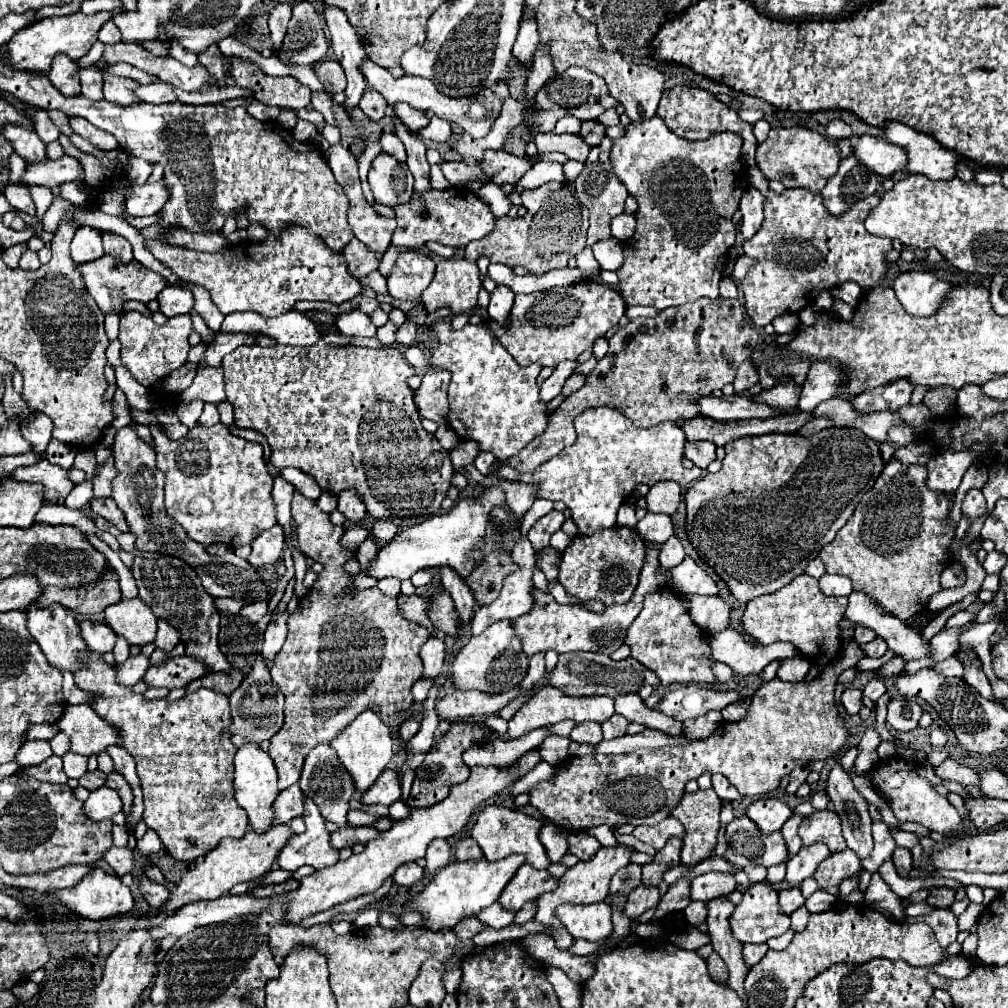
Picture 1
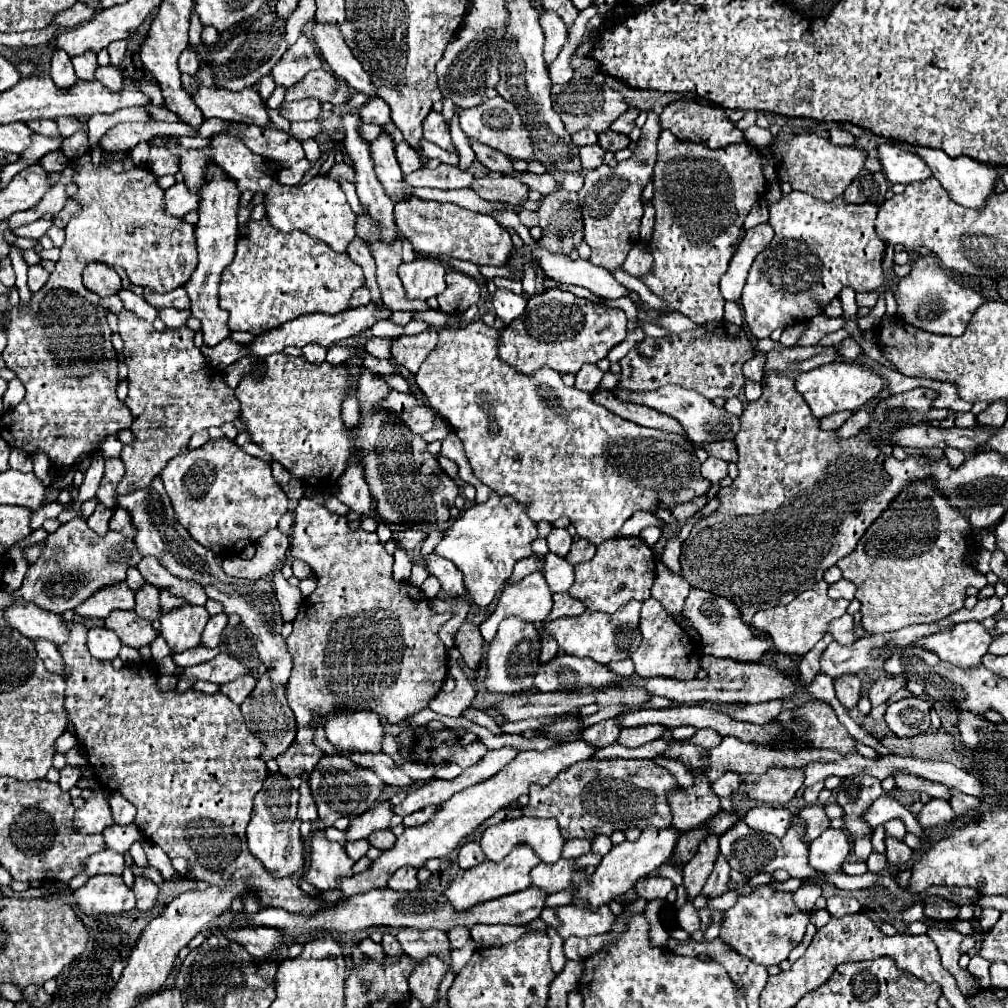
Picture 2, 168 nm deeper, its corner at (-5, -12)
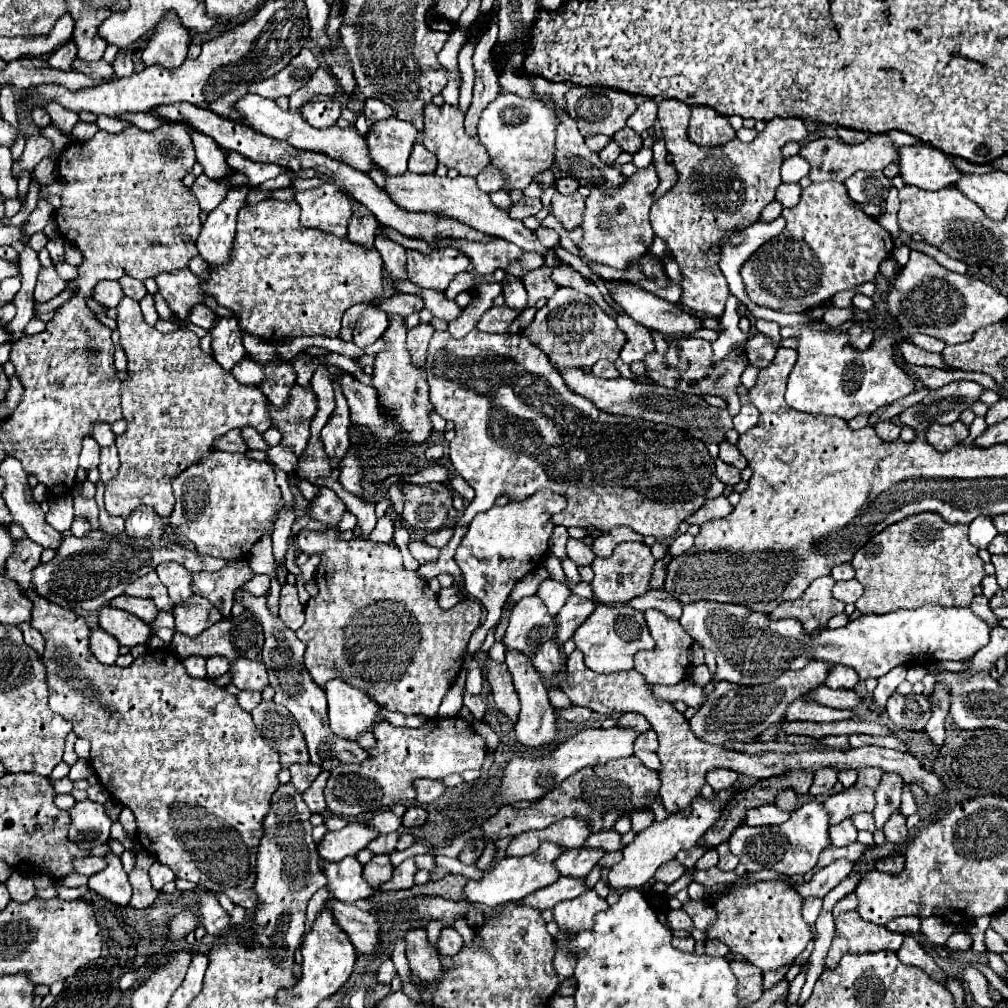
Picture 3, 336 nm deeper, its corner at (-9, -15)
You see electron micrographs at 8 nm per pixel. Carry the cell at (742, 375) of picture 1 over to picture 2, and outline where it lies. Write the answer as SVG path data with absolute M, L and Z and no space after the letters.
M755 353L745 365L743 373L751 381L761 381L763 379L763 367L765 367L765 353Z

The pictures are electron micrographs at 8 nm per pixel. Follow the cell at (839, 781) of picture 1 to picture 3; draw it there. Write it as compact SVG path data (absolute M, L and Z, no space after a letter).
M859 768L857 770L857 782L855 788L871 788L877 790L879 782L881 782L883 770L881 768Z

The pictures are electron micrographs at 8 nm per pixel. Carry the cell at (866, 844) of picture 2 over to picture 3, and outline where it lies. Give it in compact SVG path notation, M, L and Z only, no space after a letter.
M889 772L883 774L879 790L875 792L877 806L873 810L877 830L883 830L883 824L889 820L891 812L895 812L899 808L899 804L901 804L901 784L903 784L901 776L889 774Z

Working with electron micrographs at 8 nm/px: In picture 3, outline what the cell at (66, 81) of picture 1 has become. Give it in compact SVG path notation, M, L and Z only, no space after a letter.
M73 40L65 42L61 48L57 48L55 52L49 54L47 62L57 68L57 70L73 70L73 62L77 58L77 48L73 44Z

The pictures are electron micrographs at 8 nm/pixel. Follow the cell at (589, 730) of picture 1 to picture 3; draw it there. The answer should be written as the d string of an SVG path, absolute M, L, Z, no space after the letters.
M625 712L619 716L619 728L633 728L635 732L645 732L651 728L651 724L645 720L645 716L637 714L637 712Z

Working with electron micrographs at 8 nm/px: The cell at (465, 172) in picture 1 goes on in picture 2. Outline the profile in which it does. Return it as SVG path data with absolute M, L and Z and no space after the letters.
M509 175L499 177L499 179L479 177L473 183L473 191L487 201L509 203L511 207L519 207L527 199L527 193L529 193L529 189L521 181Z

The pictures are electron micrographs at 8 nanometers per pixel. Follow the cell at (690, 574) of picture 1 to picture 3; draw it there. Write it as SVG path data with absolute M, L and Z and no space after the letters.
M705 600L685 604L679 622L693 640L715 652L715 680L727 680L741 686L773 682L785 670L801 670L813 658L851 666L863 680L881 678L901 664L969 660L989 642L989 626L969 608L941 608L935 604L881 616L863 614L843 628L823 628L813 636L801 632L799 620L767 620L767 614L753 612L741 604Z

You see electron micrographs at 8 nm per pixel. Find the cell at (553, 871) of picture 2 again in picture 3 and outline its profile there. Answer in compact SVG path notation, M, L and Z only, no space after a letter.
M577 848L573 852L563 852L555 862L555 870L561 876L571 876L571 878L585 878L597 864L597 860L605 852L601 850L589 850L589 848Z

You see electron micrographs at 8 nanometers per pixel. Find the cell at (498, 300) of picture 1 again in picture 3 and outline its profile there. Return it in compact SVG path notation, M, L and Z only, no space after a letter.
M511 274L505 276L503 280L503 298L505 298L505 306L511 310L525 310L527 306L527 292L525 286L521 282L521 278L515 278Z

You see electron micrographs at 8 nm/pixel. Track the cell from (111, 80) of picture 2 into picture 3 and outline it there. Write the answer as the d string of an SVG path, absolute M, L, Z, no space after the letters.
M75 60L75 64L73 64L73 68L77 70L77 72L83 72L83 74L87 74L89 78L93 78L93 80L105 80L105 78L113 78L113 66L111 64L107 64L105 60L97 60L97 62L93 62L93 64L85 64L83 60Z

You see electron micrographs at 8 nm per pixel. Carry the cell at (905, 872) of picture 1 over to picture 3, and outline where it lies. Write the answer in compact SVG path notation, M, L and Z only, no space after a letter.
M893 812L891 818L887 820L887 824L883 826L883 832L885 832L887 842L905 844L907 836L909 836L909 830L905 828L905 816L899 814L899 812Z

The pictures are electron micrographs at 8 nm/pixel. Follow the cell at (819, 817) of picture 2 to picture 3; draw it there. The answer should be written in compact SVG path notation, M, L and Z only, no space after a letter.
M849 788L843 790L839 794L831 794L825 802L823 802L825 810L829 810L829 824L835 826L841 820L857 814L857 812L873 812L875 808L875 798L873 792L869 790L857 790L857 788Z

